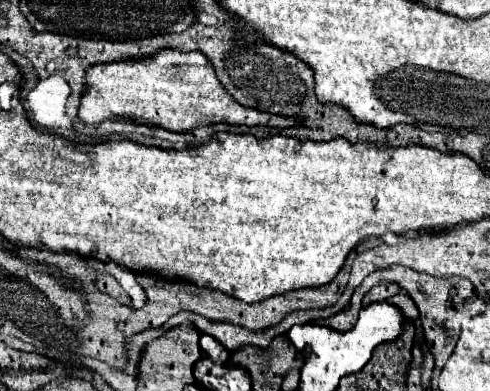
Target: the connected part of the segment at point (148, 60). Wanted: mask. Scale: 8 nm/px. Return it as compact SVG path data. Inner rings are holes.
M160 49L154 55L146 55L140 59L124 59L124 61L114 61L114 63L100 63L92 65L86 69L86 87L80 97L80 107L78 107L78 119L86 125L100 125L104 121L132 121L132 123L148 123L156 127L164 127L168 131L178 131L178 133L188 133L196 127L204 125L218 125L218 123L228 123L228 125L270 125L278 129L286 127L296 127L302 125L304 121L300 117L282 117L282 115L272 115L264 113L252 107L240 105L220 83L216 77L212 63L208 57L204 57L200 51L178 51L178 49Z

